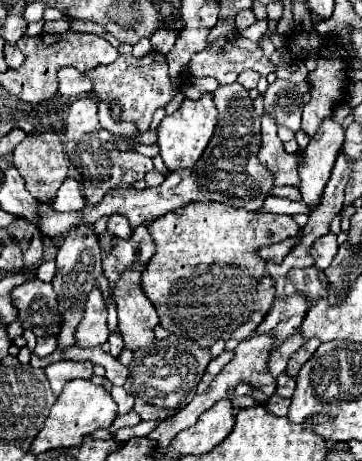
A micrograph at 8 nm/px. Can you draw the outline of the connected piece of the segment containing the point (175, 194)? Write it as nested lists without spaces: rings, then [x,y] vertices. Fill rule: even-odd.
[[[239,83],[217,87],[213,93],[213,101],[217,105],[219,121],[211,137],[211,143],[207,145],[207,151],[203,153],[203,159],[199,159],[195,167],[169,173],[167,179],[155,189],[109,191],[103,203],[99,203],[97,207],[85,207],[79,213],[59,213],[51,209],[49,205],[41,203],[39,205],[41,233],[47,237],[55,237],[55,235],[71,231],[71,227],[75,227],[79,219],[87,219],[87,223],[95,223],[99,217],[113,215],[113,213],[125,215],[131,221],[131,227],[135,229],[151,217],[171,213],[193,201],[219,201],[231,207],[241,207],[251,213],[261,211],[265,199],[271,195],[271,189],[273,189],[273,175],[263,163],[259,163],[259,157],[257,157],[261,149],[261,117],[253,107],[249,91]],[[221,117],[225,117],[225,121]]]

